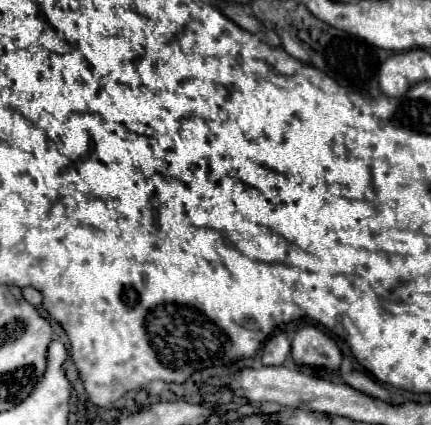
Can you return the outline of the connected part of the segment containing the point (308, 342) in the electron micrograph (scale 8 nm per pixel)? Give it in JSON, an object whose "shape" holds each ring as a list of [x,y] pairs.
{"shape":[[[302,323],[292,339],[292,359],[300,365],[318,365],[336,373],[342,361],[336,341],[312,323]]]}

